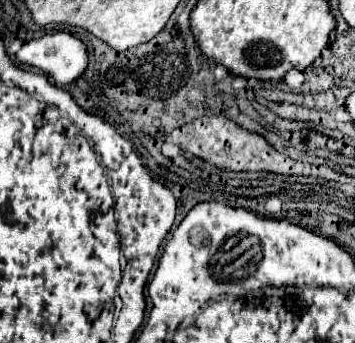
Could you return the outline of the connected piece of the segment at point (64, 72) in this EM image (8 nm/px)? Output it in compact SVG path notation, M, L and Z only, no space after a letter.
M58 31L24 43L16 59L48 75L56 85L68 85L84 73L88 53L78 37Z

